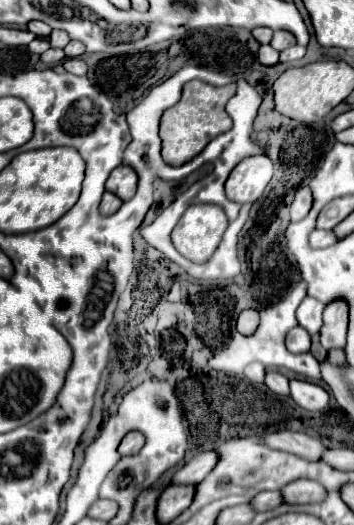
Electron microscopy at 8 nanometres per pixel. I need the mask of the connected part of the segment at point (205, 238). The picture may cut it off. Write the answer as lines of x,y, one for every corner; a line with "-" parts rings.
195,204
185,210
177,222
171,238
175,248
191,262
205,262
217,250
223,232
227,230
227,216
217,204

